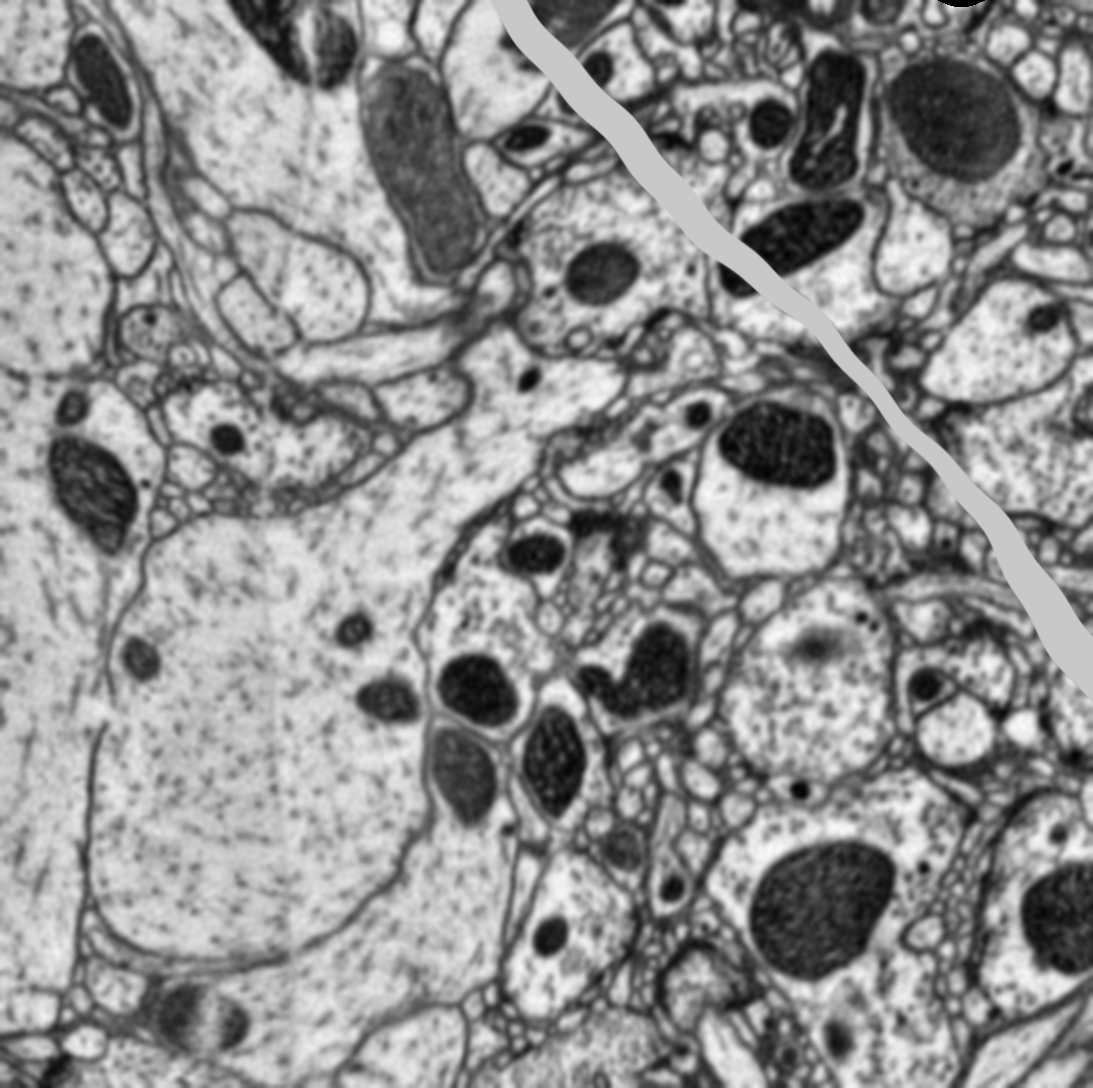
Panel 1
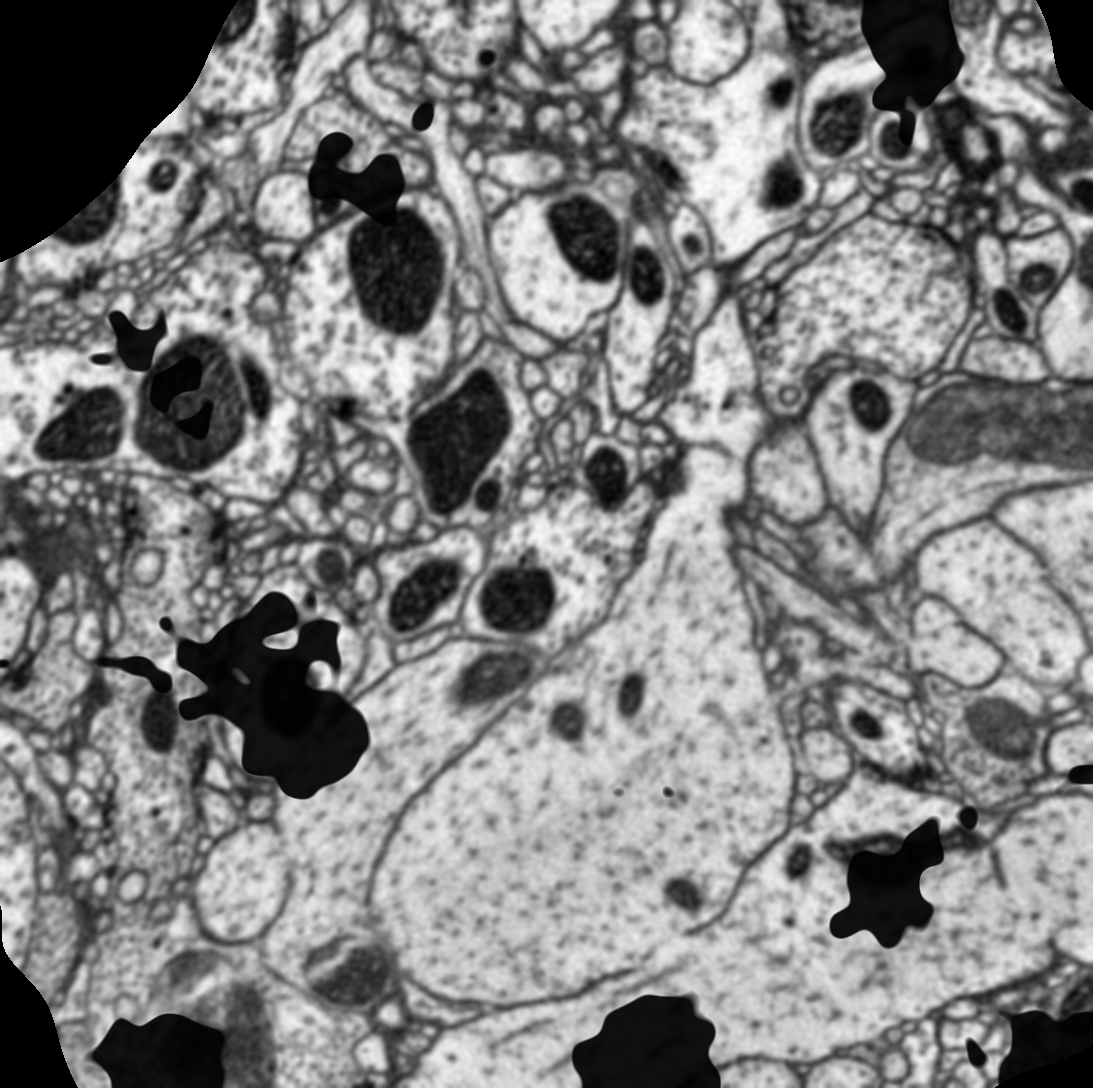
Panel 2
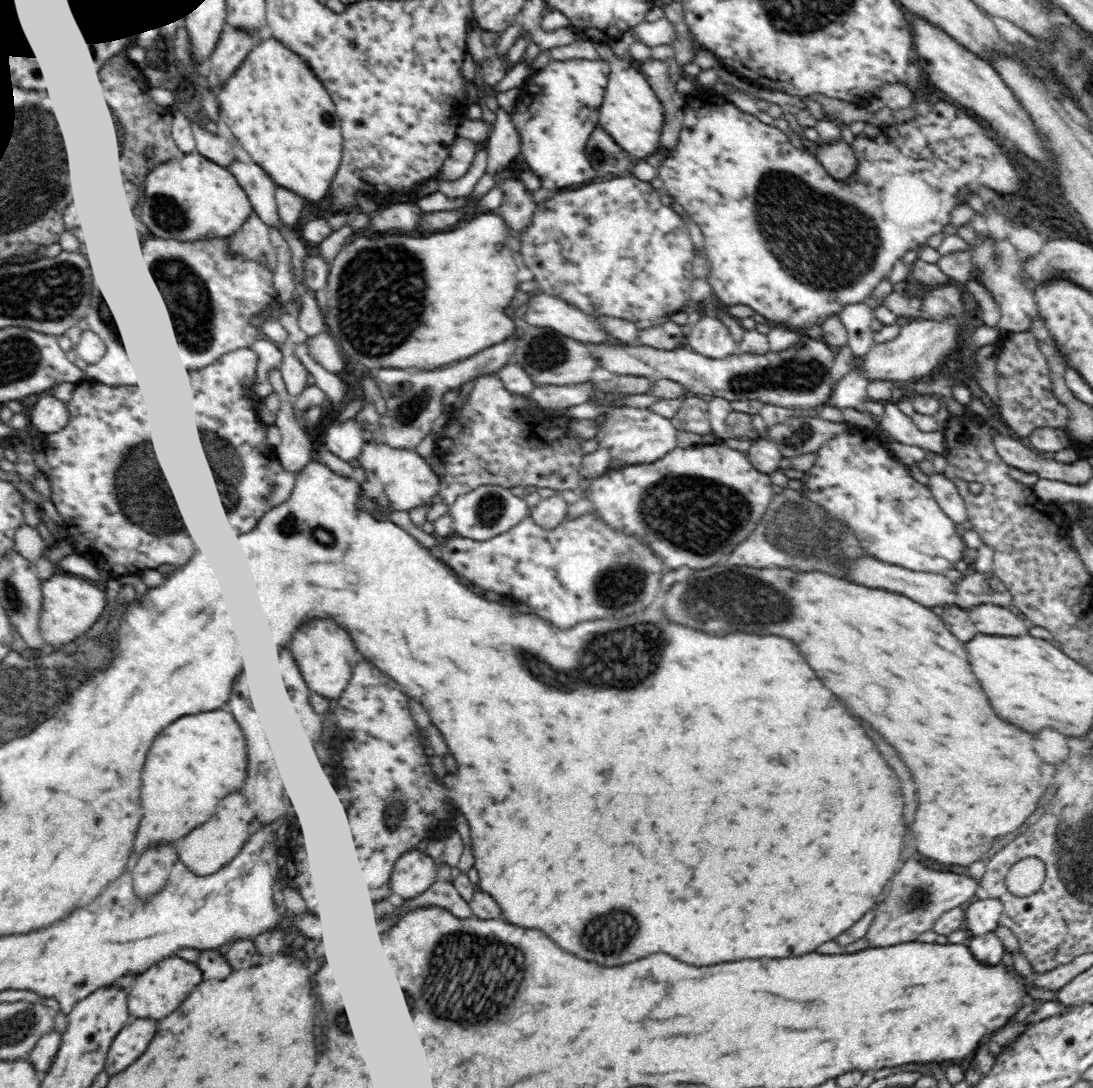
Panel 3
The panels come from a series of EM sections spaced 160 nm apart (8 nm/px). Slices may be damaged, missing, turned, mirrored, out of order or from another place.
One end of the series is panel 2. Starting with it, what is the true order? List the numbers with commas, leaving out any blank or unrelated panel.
2, 1, 3

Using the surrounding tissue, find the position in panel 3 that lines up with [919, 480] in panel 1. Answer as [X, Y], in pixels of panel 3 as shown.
[403, 169]

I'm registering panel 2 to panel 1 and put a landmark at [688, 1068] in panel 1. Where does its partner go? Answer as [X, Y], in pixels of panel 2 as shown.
[107, 579]

